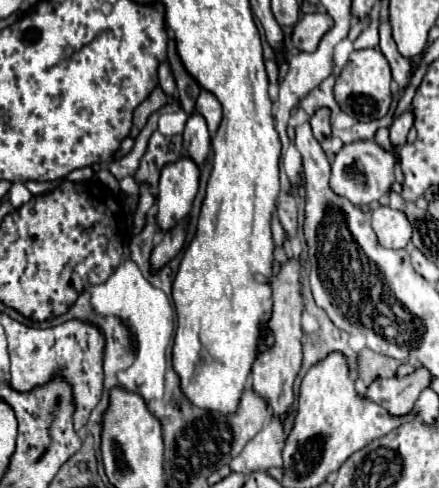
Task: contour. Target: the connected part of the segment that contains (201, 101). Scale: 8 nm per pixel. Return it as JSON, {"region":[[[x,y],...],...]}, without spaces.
{"region":[[[206,89],[200,91],[198,101],[196,101],[196,111],[206,119],[210,133],[216,133],[216,129],[222,121],[222,105],[210,91],[206,91]]]}

